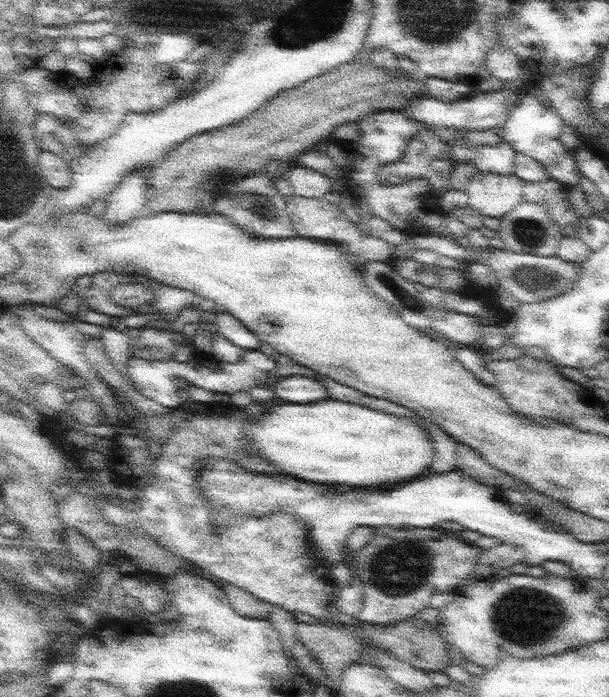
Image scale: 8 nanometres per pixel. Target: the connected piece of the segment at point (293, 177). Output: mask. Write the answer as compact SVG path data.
M294 164L291 167L289 182L292 184L294 194L303 198L323 198L331 192L332 180L316 170Z

